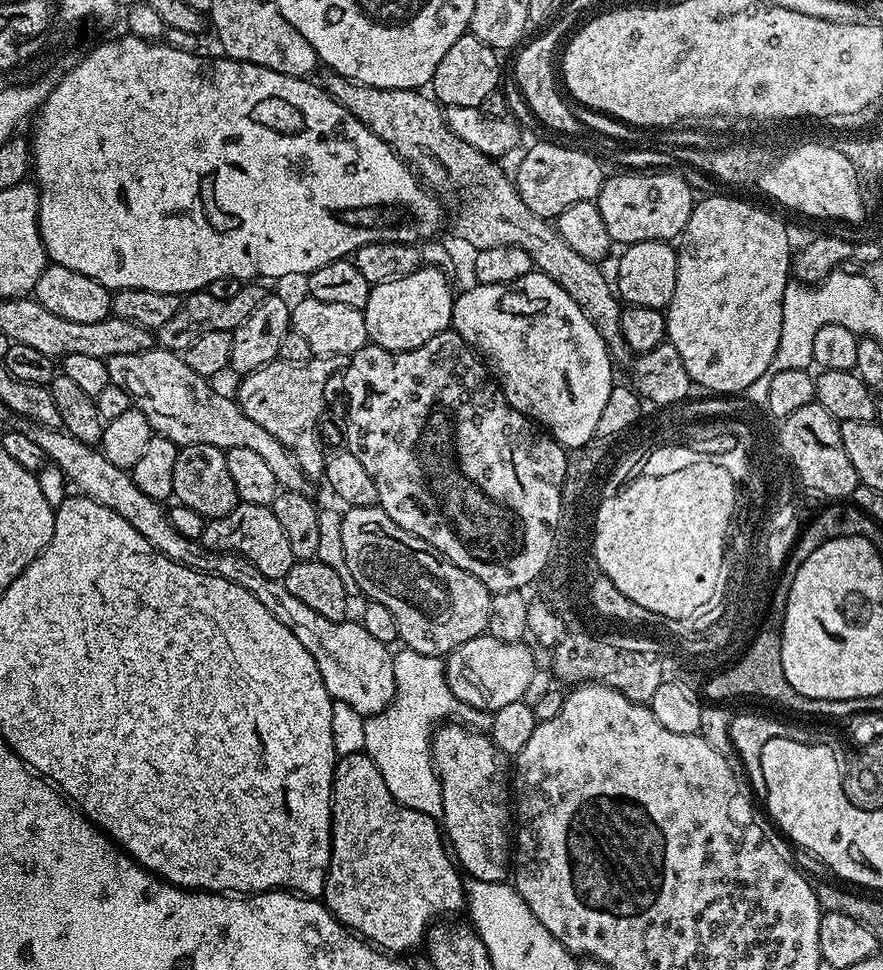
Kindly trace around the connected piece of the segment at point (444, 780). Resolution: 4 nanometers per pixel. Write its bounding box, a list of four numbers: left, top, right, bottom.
[432,722,514,882]

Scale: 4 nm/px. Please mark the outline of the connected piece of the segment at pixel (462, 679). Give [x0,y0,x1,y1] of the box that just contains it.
[445,632,538,712]

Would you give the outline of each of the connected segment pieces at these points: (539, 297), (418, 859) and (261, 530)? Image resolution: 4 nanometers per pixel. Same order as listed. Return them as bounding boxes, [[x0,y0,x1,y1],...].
[[451,270,614,450],[322,751,466,954],[202,502,294,580]]

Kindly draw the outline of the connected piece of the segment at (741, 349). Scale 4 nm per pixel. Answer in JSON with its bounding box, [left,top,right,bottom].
[666,196,794,394]

